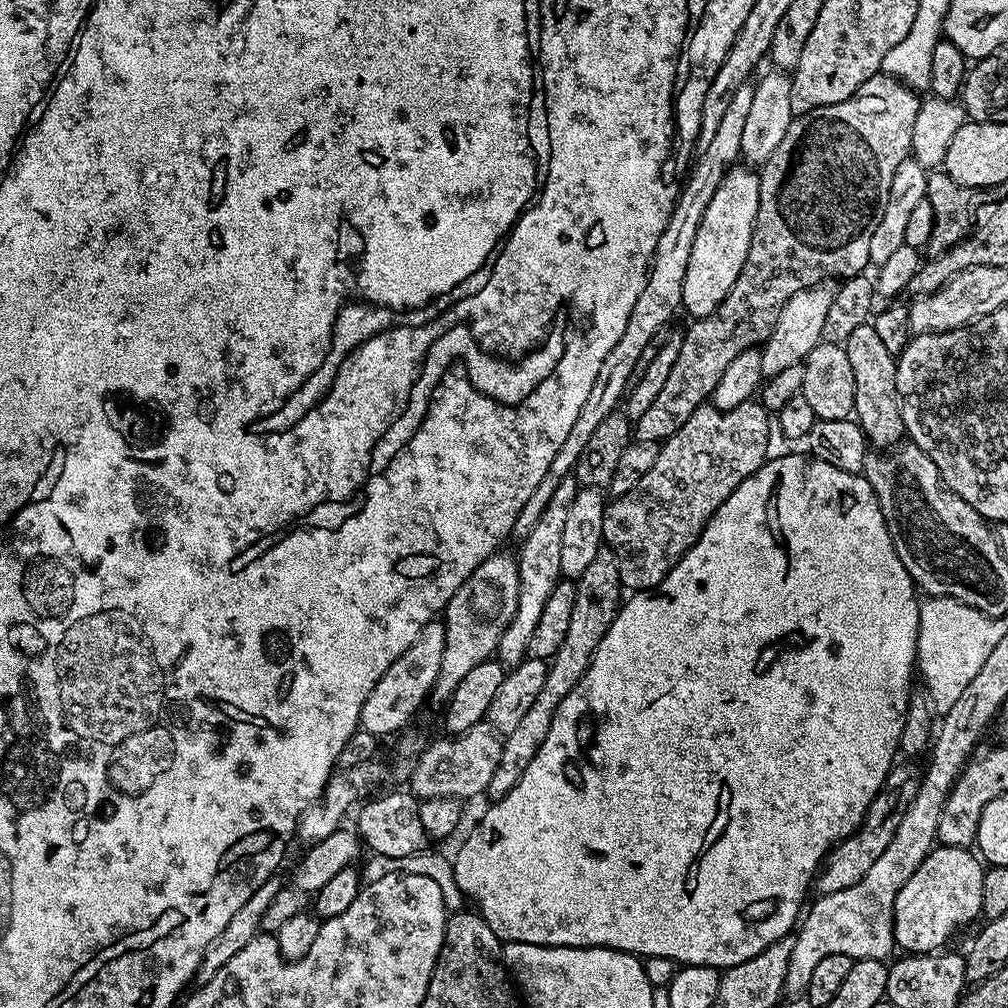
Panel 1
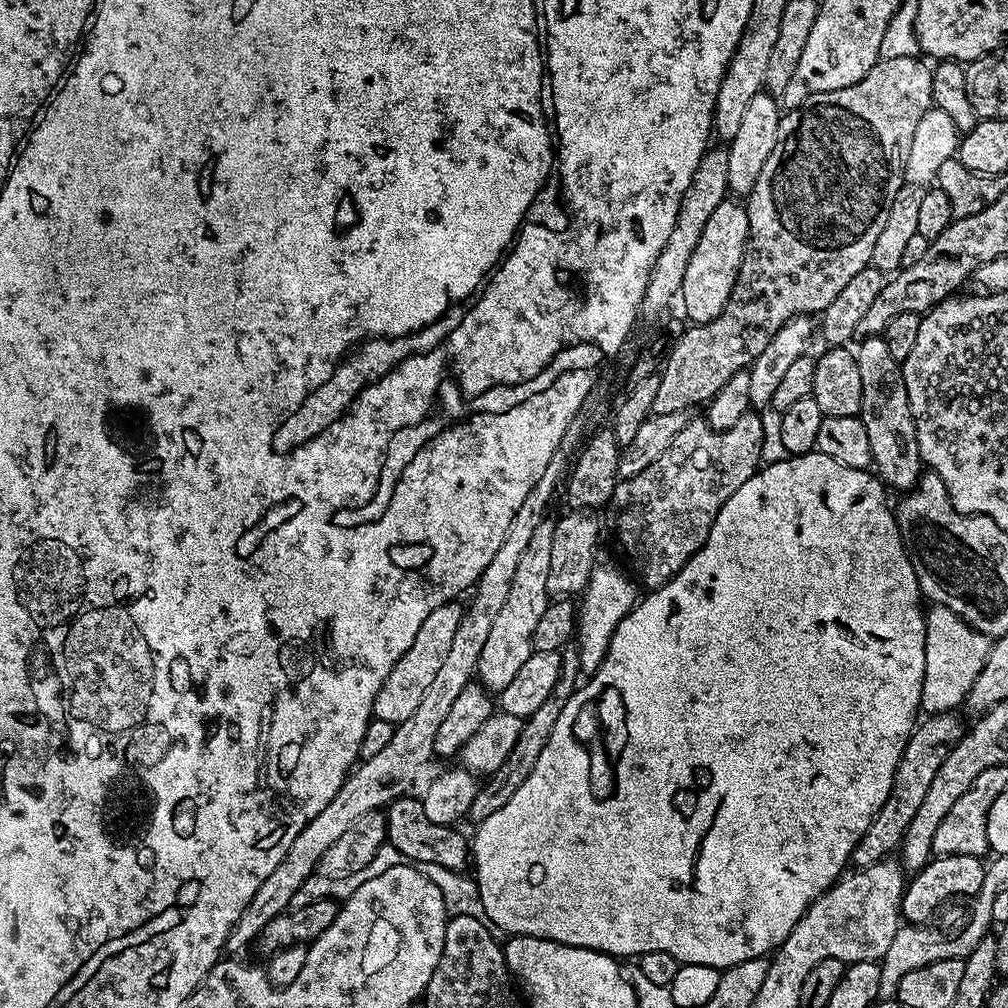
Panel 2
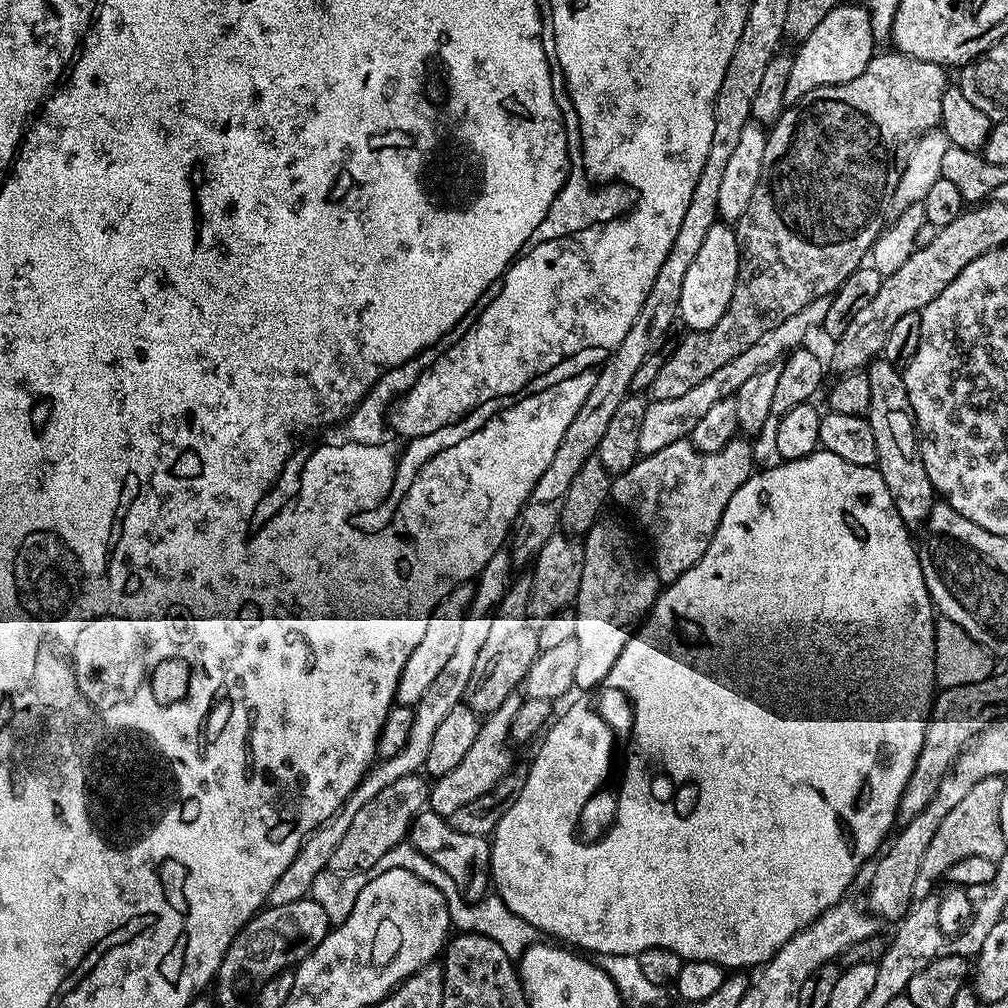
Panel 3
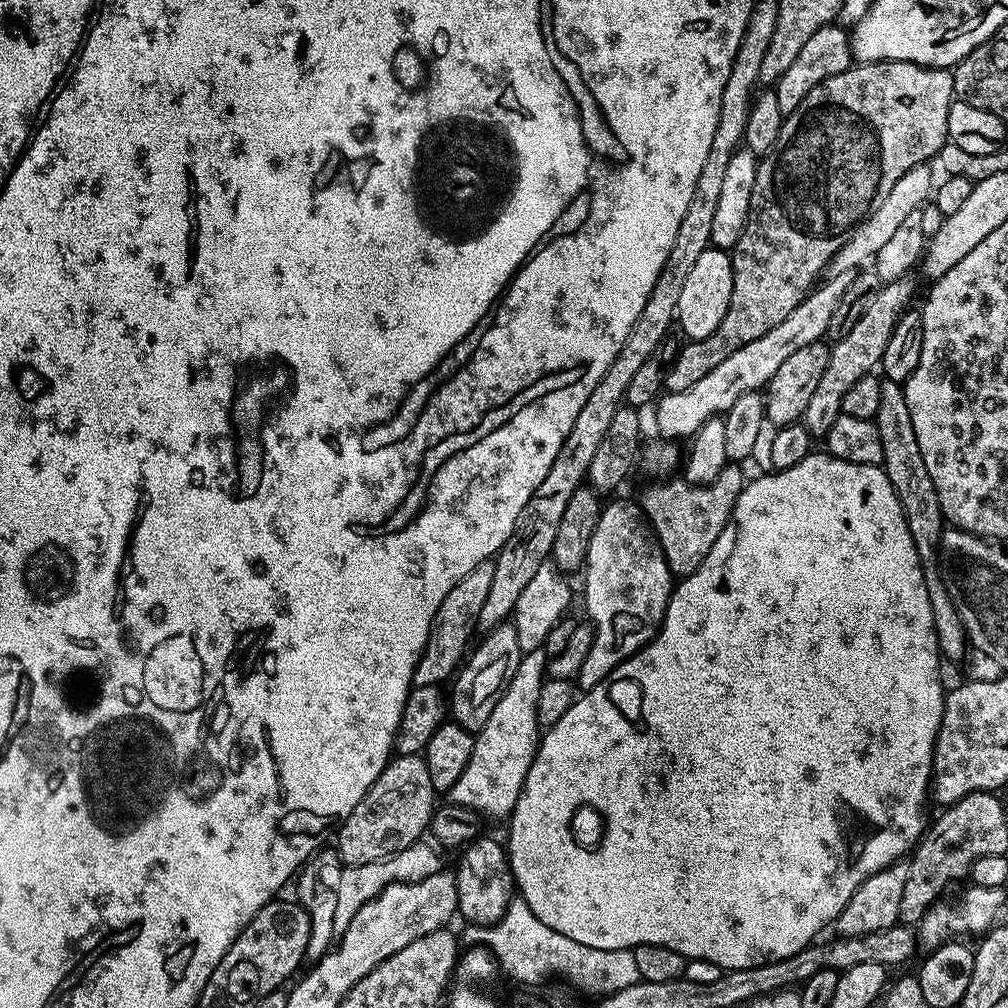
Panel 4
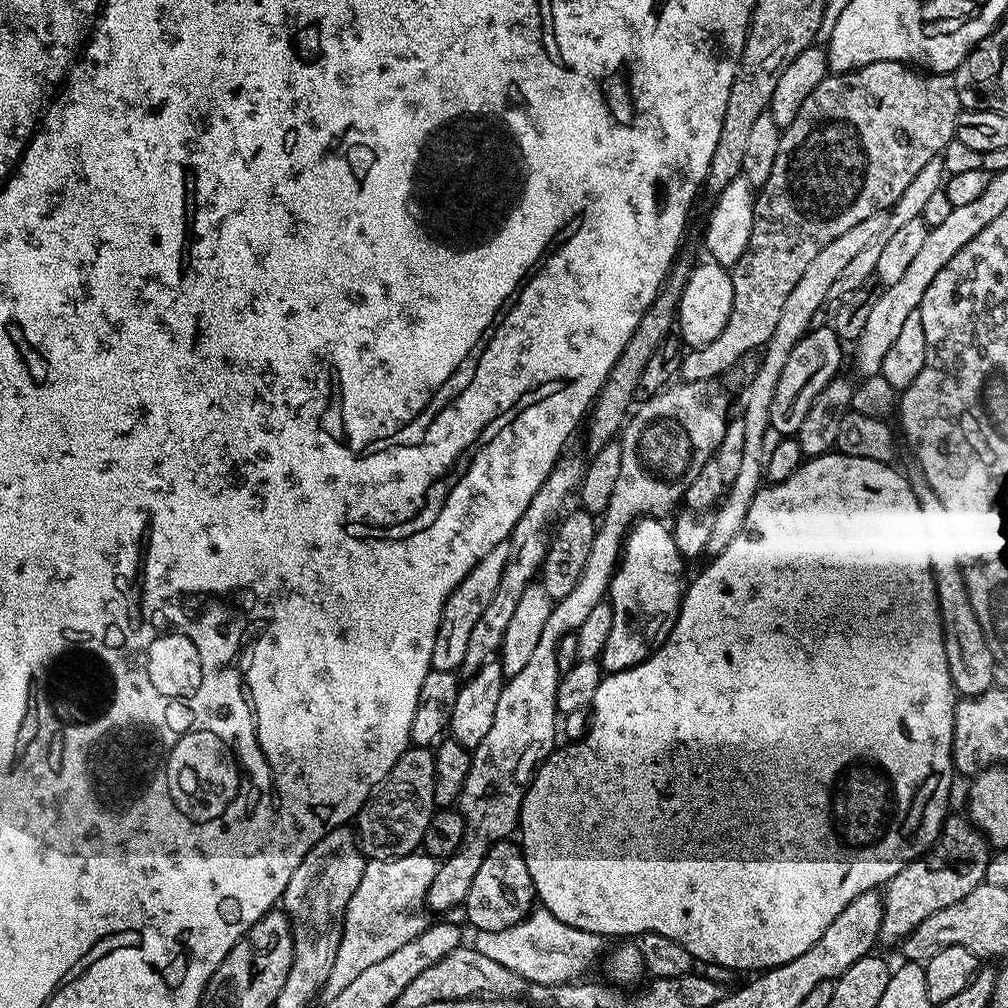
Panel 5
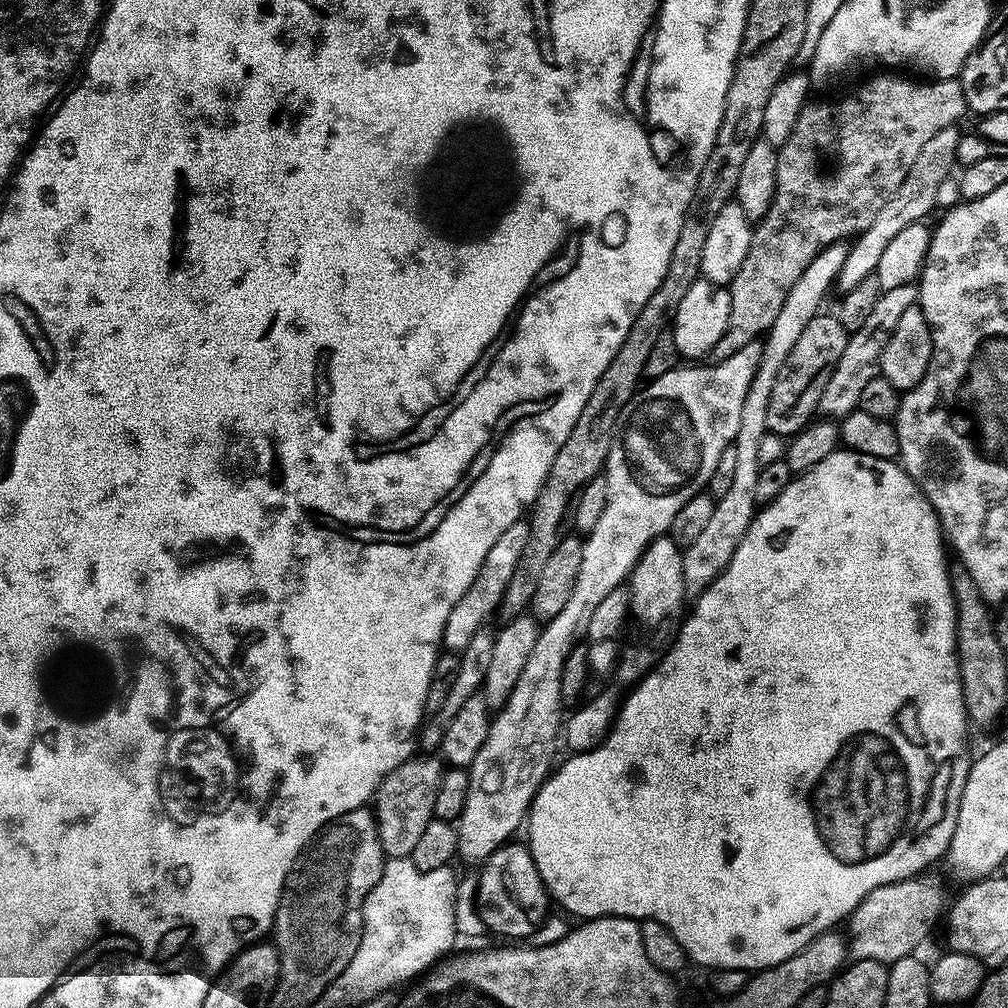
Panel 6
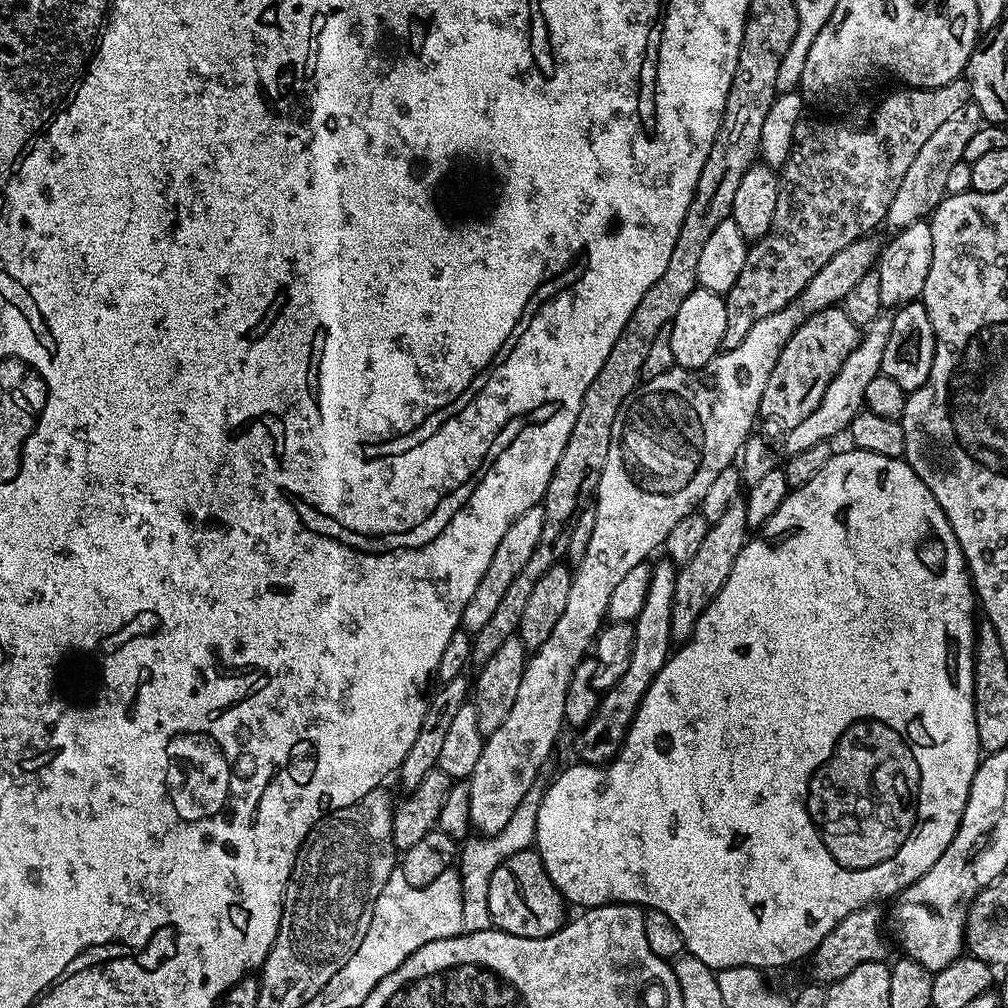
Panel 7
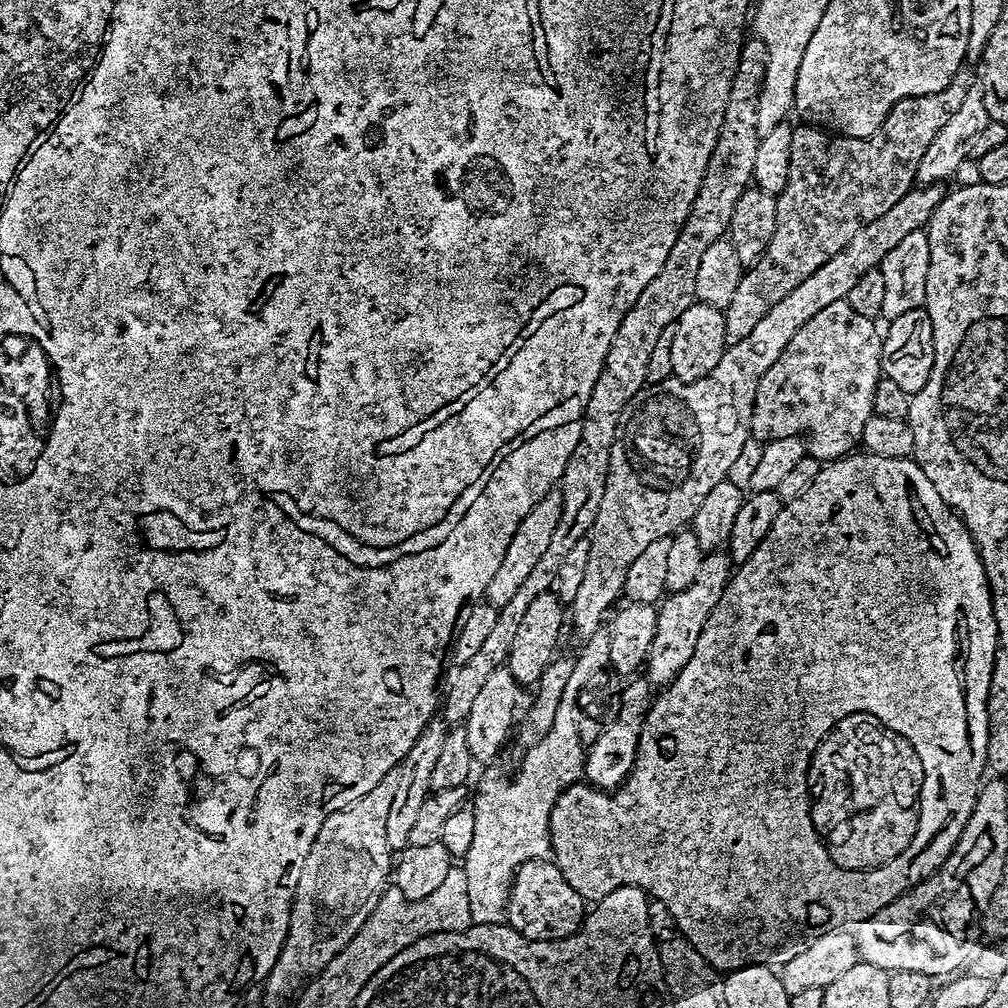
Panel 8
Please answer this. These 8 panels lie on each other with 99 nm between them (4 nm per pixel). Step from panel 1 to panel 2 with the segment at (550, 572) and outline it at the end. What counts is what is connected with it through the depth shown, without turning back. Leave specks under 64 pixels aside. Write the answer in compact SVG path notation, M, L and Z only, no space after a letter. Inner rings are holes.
M546 518L535 528L534 535L526 545L514 573L514 586L510 586L510 594L506 594L506 603L502 606L502 610L498 610L494 626L490 626L486 646L482 646L482 658L478 658L476 676L489 693L498 694L506 690L506 686L510 686L510 681L518 675L518 670L522 670L526 658L530 658L534 651L532 647L534 630L538 626L538 618L542 618L542 613L550 603L548 579L555 525L555 519Z

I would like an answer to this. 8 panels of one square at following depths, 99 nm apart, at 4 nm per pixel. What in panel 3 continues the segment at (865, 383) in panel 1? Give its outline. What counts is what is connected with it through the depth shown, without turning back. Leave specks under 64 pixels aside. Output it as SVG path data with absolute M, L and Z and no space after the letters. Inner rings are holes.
M883 358L873 360L866 371L870 382L870 410L866 419L870 422L870 430L874 430L874 443L878 446L875 467L879 468L886 482L886 490L890 490L890 498L894 498L894 510L898 510L909 530L916 530L928 519L930 510L938 502L938 493L922 462L916 419L910 406L904 373Z

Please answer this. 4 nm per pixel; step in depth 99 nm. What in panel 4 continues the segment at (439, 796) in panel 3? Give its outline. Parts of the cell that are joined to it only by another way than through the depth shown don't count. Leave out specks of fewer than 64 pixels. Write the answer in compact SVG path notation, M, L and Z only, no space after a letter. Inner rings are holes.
M543 648L521 655L514 678L504 687L494 710L490 710L490 722L475 733L474 750L462 778L454 782L450 793L451 803L473 808L481 817L511 817L518 798L524 789L526 774L536 756L536 749L542 735L538 718L538 698L546 679L546 657Z

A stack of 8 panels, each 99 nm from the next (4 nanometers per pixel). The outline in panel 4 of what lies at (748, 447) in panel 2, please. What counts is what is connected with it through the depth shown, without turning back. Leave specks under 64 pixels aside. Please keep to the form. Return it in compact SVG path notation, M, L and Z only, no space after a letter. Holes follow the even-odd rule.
M729 462L709 484L689 484L683 478L664 478L638 496L640 510L659 542L673 577L694 574L710 554L710 546L718 542L718 534L730 523L732 511L742 494L746 475L739 463Z

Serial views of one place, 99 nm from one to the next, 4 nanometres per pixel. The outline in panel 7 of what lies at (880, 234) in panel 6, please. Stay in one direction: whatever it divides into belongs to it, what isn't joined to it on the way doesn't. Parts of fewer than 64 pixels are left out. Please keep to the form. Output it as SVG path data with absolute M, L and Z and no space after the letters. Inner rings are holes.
M971 102L964 104L962 110L954 114L954 118L942 122L934 134L930 134L926 146L918 150L918 158L910 162L910 170L906 170L906 178L898 185L898 194L894 194L894 202L890 202L890 210L886 217L887 227L899 230L914 222L931 217L932 211L940 205L946 195L946 178L954 164L964 159L966 142L982 126L980 107Z

